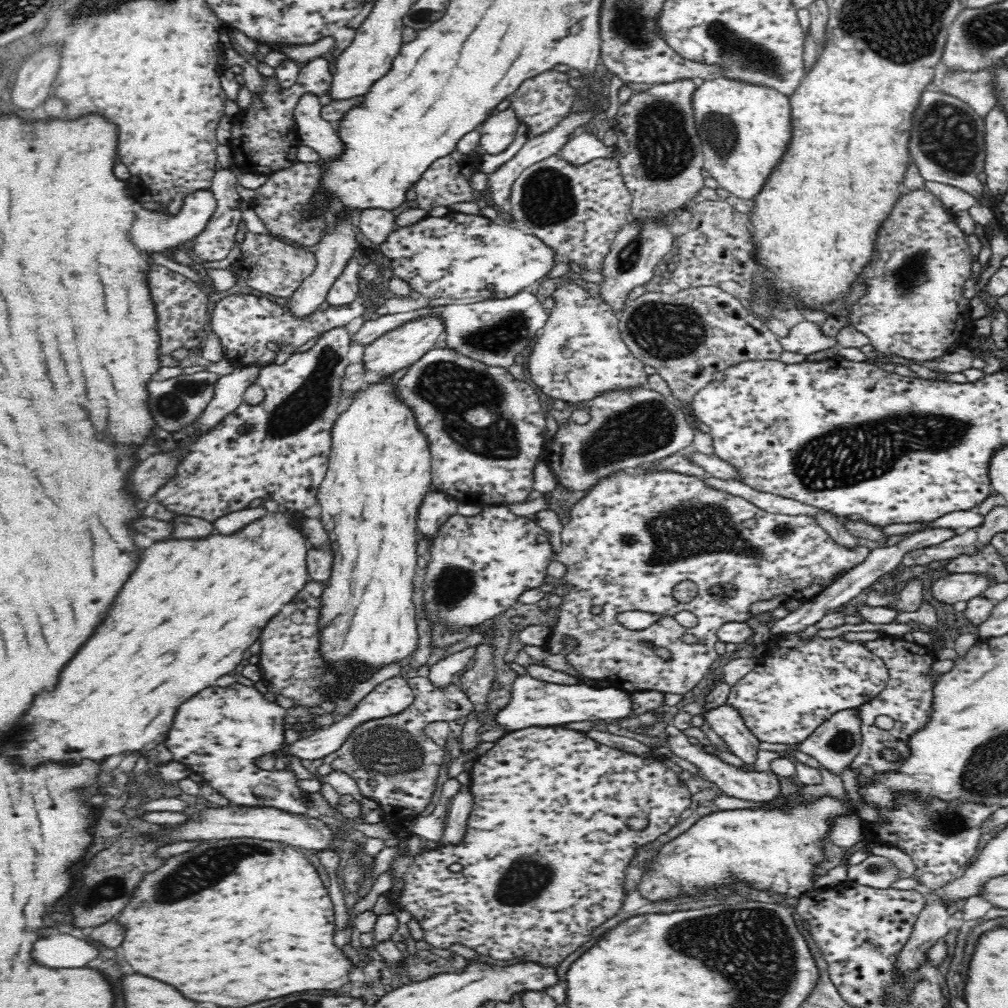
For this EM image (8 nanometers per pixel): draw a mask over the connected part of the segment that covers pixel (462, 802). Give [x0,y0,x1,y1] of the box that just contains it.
[443,784,473,844]

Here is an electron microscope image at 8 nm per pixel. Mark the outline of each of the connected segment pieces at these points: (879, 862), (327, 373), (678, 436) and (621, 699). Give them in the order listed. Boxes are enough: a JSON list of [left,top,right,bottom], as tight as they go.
[[848,854,903,889],[146,327,353,523],[541,386,695,492],[497,674,634,733]]

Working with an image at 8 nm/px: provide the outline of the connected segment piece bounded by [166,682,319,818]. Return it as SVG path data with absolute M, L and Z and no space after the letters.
M237 682L226 688L210 686L180 706L166 745L173 754L172 760L185 764L191 772L200 772L206 783L234 804L272 806L292 814L318 818L318 812L306 806L308 793L296 785L297 779L289 764L273 771L258 769L254 764L256 758L272 752L278 761L281 759L284 716L286 709L275 701L268 701L254 686Z

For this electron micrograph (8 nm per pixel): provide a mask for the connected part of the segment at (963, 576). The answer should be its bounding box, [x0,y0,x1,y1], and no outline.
[932,573,996,604]

